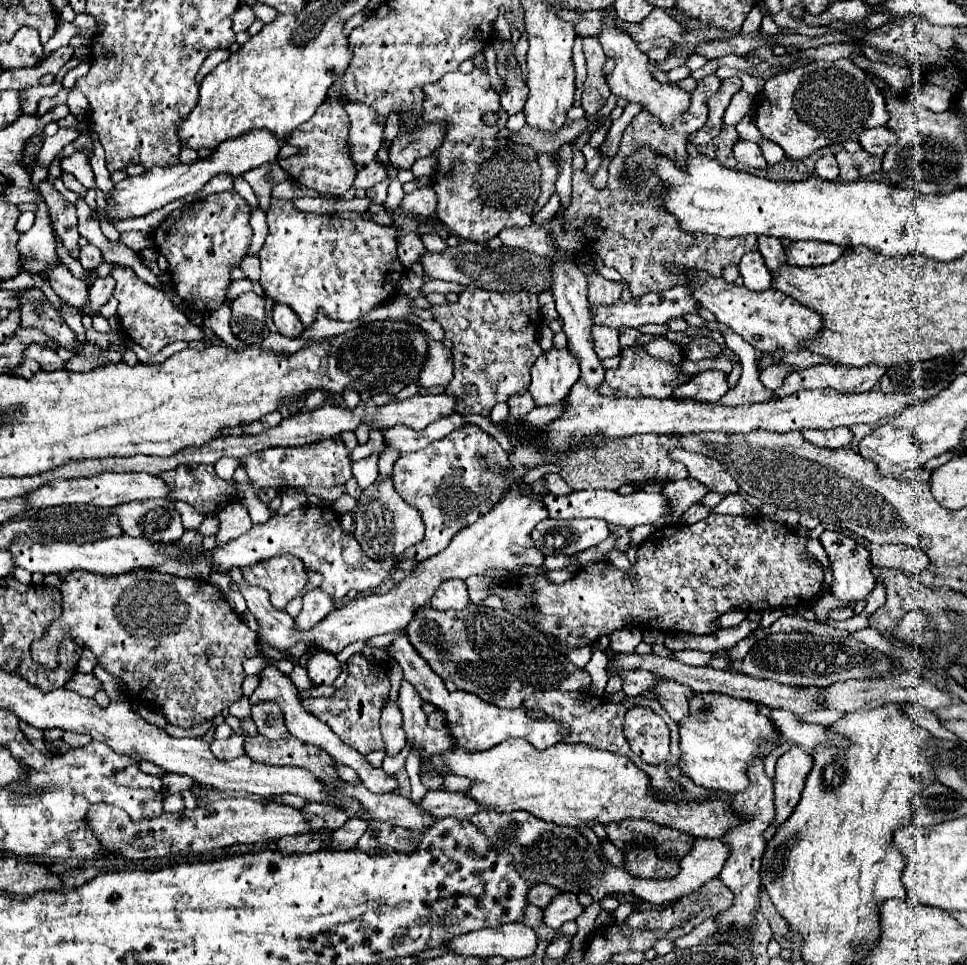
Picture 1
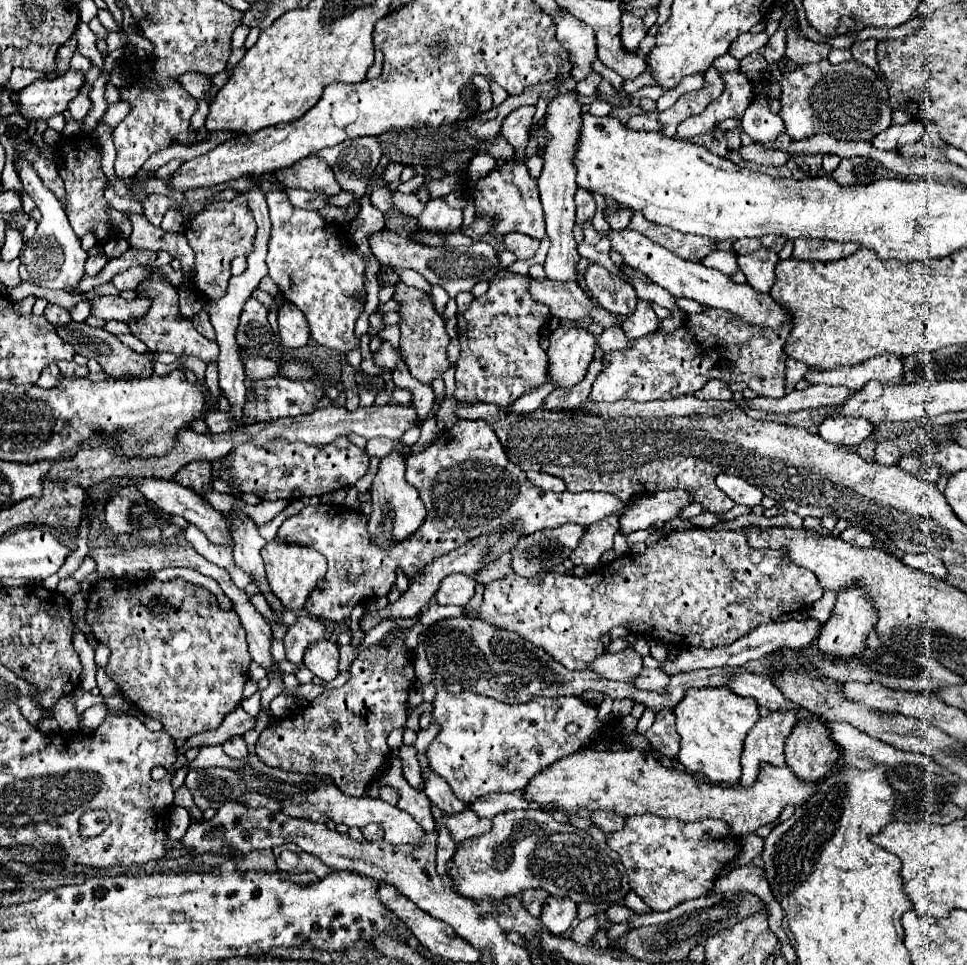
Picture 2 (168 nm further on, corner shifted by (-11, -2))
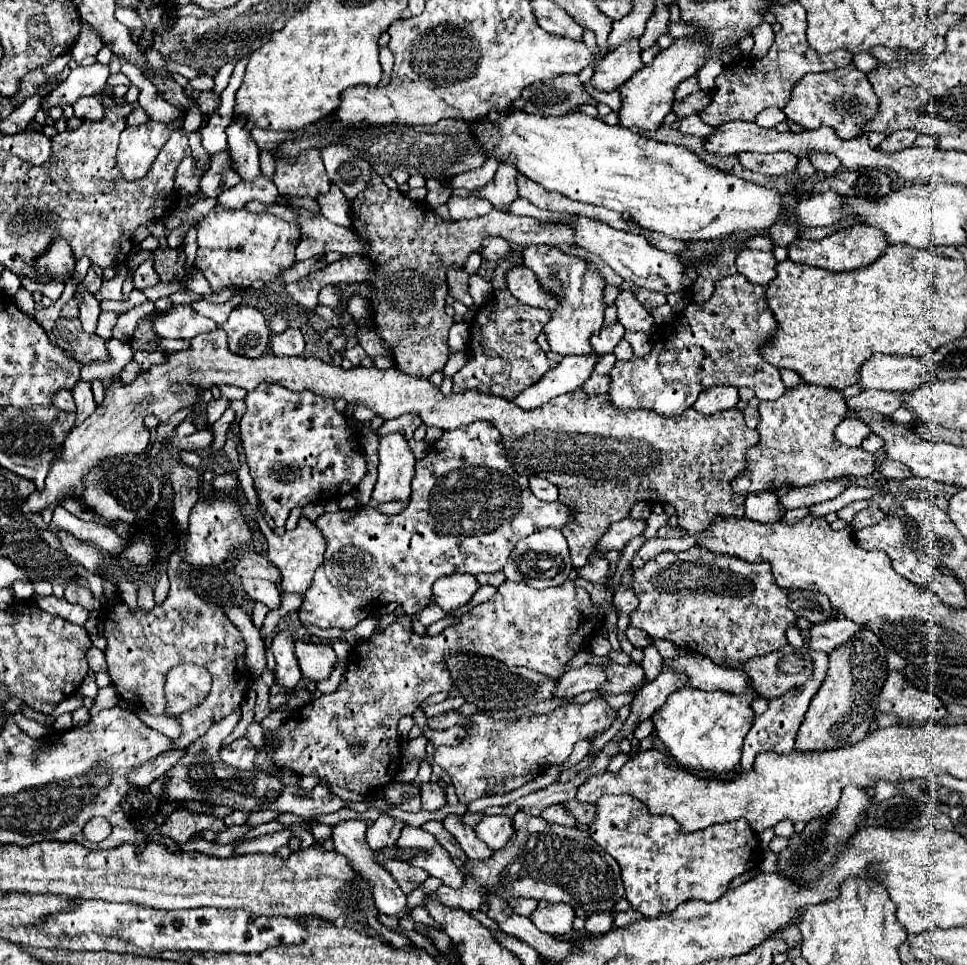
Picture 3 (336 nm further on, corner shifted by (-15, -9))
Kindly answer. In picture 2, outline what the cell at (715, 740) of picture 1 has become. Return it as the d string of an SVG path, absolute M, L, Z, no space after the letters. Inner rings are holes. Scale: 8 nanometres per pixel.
M691 688L683 700L673 708L675 728L681 736L681 750L677 760L691 774L701 774L709 782L737 784L741 778L743 736L759 720L753 698L743 698L729 688Z

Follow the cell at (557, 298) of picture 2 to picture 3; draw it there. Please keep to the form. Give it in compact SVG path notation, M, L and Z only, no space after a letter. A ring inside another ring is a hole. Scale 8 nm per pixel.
M515 267L507 273L507 289L525 305L547 309L547 311L559 309L559 297L547 293L547 289L539 285L535 273L527 267Z

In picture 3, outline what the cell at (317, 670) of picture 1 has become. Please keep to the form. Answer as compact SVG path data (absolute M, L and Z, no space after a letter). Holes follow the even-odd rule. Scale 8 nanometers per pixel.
M305 641L295 643L295 655L299 657L301 673L315 683L329 679L337 661L331 645L315 645Z

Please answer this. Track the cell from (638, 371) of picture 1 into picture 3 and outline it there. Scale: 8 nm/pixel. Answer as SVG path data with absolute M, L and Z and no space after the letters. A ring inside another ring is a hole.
M731 275L715 283L713 297L703 305L689 303L679 319L671 325L661 325L655 329L653 337L663 337L663 347L653 349L645 357L633 357L631 361L617 361L609 377L609 397L619 409L651 409L661 415L679 415L689 409L701 391L715 385L751 387L761 401L777 399L785 393L785 385L779 377L779 369L769 365L761 357L761 349L773 341L777 333L777 321L765 303L765 289L749 283L743 275Z

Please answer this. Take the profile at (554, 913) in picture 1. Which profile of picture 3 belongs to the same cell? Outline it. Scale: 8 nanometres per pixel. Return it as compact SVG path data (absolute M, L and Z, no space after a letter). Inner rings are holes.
M539 901L539 907L533 911L531 921L545 933L555 937L565 937L573 933L575 909L567 903L549 903Z

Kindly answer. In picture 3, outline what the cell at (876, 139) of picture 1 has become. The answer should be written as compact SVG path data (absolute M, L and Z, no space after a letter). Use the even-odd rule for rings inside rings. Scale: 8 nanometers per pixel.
M903 129L903 131L895 131L891 135L887 135L881 143L879 149L883 149L885 153L895 153L897 149L909 149L915 143L917 133L911 129Z

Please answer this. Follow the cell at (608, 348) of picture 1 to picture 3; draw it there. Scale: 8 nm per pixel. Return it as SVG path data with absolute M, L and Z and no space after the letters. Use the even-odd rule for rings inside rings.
M613 323L609 327L603 327L599 335L593 335L591 337L591 347L595 353L603 355L603 353L613 353L615 345L623 339L623 325L619 323Z

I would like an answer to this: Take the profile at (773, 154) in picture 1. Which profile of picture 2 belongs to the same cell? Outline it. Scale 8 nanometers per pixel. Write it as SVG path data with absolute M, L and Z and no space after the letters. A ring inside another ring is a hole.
M757 98L747 110L741 120L741 128L745 134L751 136L753 142L769 142L775 140L783 130L783 120L769 110L767 98Z

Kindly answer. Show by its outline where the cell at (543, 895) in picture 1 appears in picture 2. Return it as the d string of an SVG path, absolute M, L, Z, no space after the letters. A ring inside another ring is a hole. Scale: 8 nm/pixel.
M525 890L525 892L521 894L521 904L523 904L523 908L525 908L531 916L539 916L539 914L541 914L541 906L543 906L543 902L545 902L547 896L549 896L549 894L543 892L543 890Z

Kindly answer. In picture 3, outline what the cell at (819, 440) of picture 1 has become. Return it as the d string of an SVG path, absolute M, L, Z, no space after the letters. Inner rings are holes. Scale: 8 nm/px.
M843 419L835 429L835 439L849 447L861 447L863 439L871 435L871 429L859 419Z

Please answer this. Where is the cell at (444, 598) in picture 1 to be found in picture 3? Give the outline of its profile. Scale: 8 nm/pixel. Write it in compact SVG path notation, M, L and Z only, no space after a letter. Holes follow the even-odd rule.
M455 573L455 575L447 575L447 577L441 577L439 581L435 581L433 597L441 609L453 611L453 609L465 607L477 589L479 589L479 583L473 575Z

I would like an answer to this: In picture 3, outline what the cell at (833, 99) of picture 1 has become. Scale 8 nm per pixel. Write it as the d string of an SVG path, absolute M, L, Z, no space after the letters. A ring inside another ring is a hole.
M855 65L839 67L827 73L811 73L805 75L797 85L793 87L791 101L783 109L787 119L801 125L803 129L819 129L823 125L833 127L839 139L851 139L863 135L863 125L875 113L879 111L879 101L875 97L875 91L871 89L871 83L863 71L859 71Z

